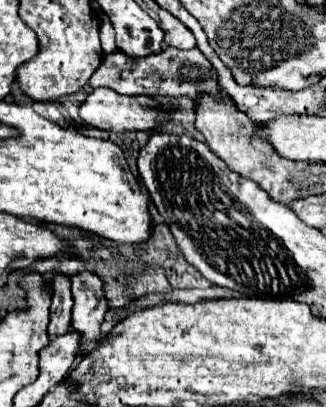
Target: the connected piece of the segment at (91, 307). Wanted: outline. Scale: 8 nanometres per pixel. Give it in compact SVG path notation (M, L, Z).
M79 272L71 278L73 284L73 328L83 334L77 356L91 352L101 340L101 322L107 312L107 298L103 292L103 280L95 272Z

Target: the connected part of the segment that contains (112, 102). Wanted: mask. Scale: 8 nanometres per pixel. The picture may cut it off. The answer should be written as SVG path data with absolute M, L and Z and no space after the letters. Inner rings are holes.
M93 88L85 102L79 104L79 116L95 128L103 128L109 132L137 132L137 130L151 130L161 126L163 116L157 116L155 109L147 106L157 106L157 102L149 96L125 96L109 88Z

